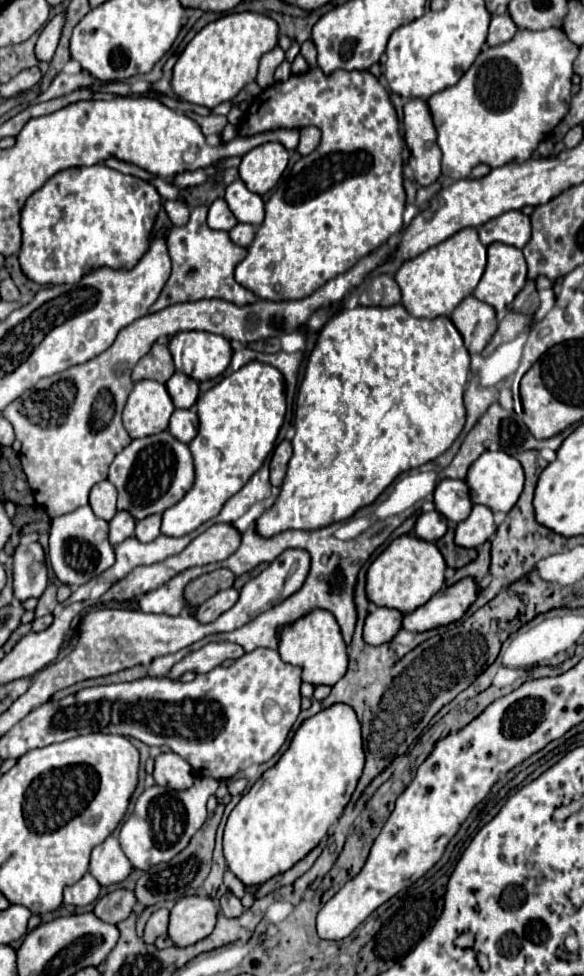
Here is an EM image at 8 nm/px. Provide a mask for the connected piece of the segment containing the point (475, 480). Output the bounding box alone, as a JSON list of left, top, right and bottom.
[467,451,525,513]

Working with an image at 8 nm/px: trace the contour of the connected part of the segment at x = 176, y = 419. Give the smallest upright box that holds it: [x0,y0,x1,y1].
[169,409,199,443]

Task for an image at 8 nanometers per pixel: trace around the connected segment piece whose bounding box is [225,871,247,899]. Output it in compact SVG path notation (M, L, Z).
M225 871L225 887L229 889L229 893L233 893L233 895L239 897L239 899L243 899L243 895L247 893L247 891L245 891L245 885L243 885L231 871Z

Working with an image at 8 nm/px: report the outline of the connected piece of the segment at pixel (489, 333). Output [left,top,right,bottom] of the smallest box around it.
[451,295,497,355]

